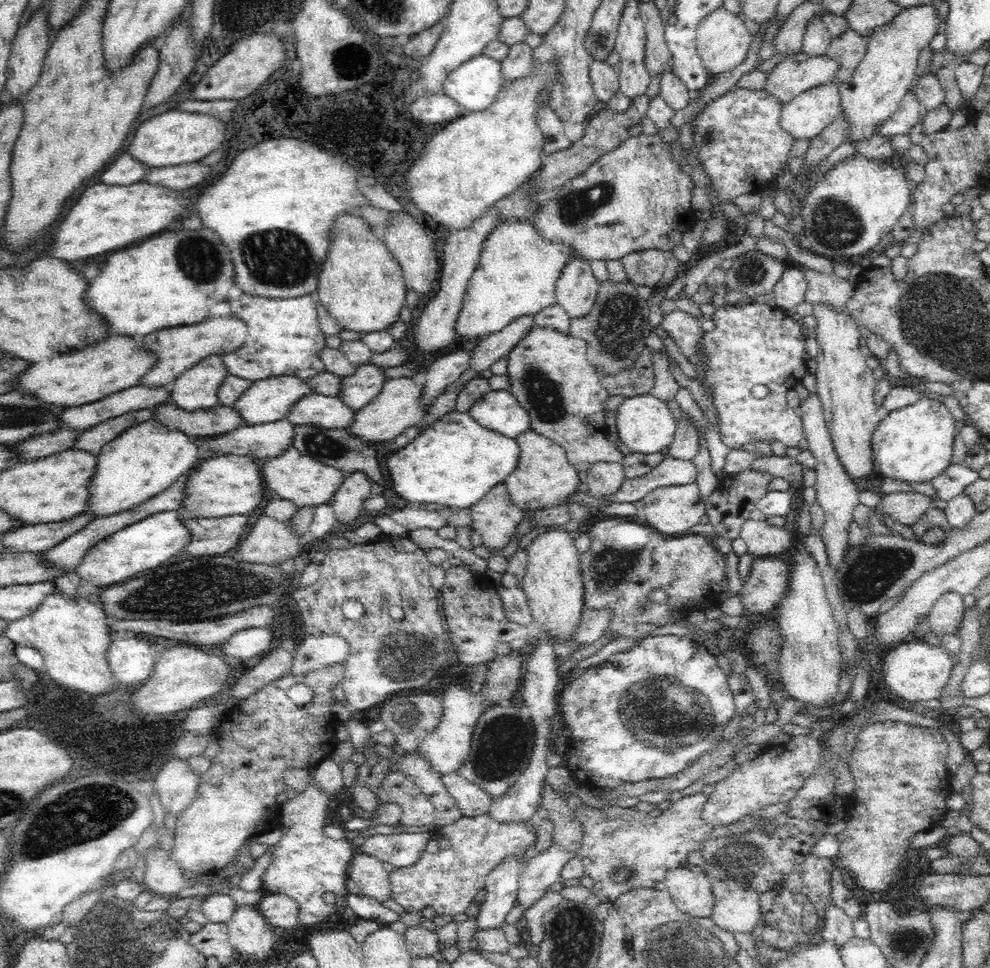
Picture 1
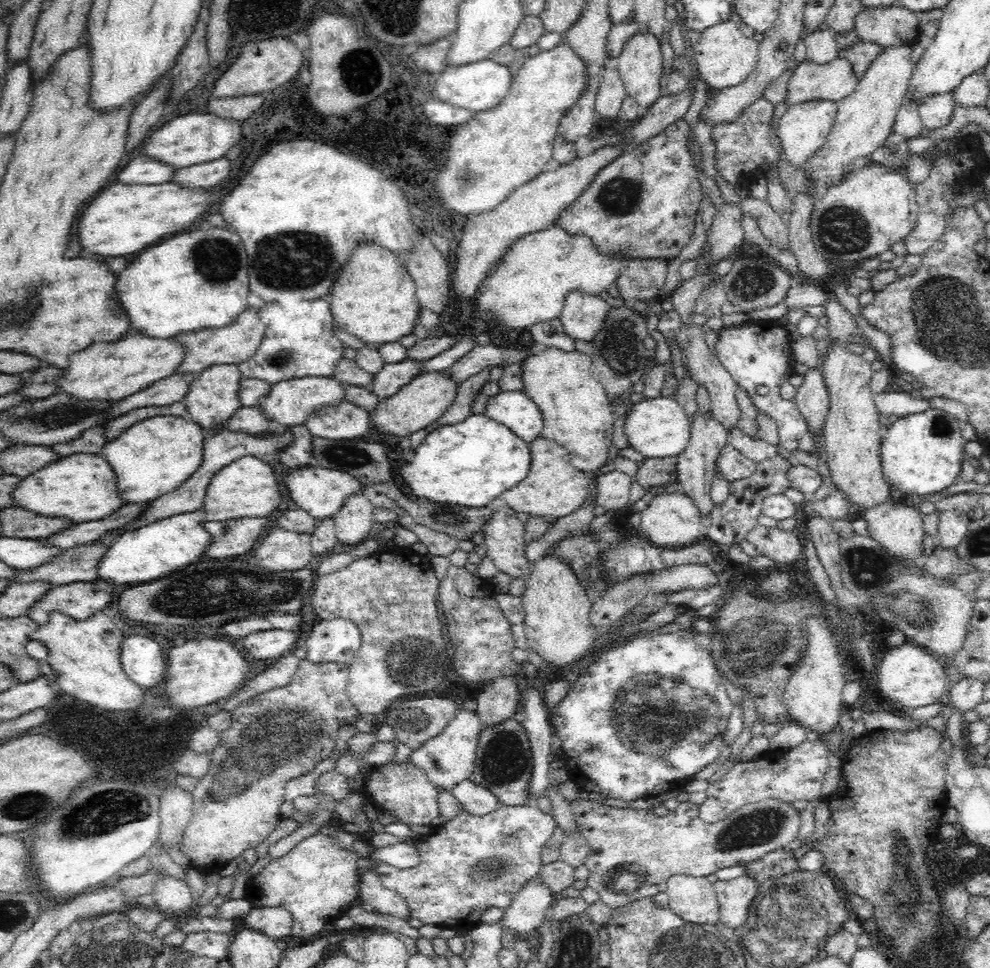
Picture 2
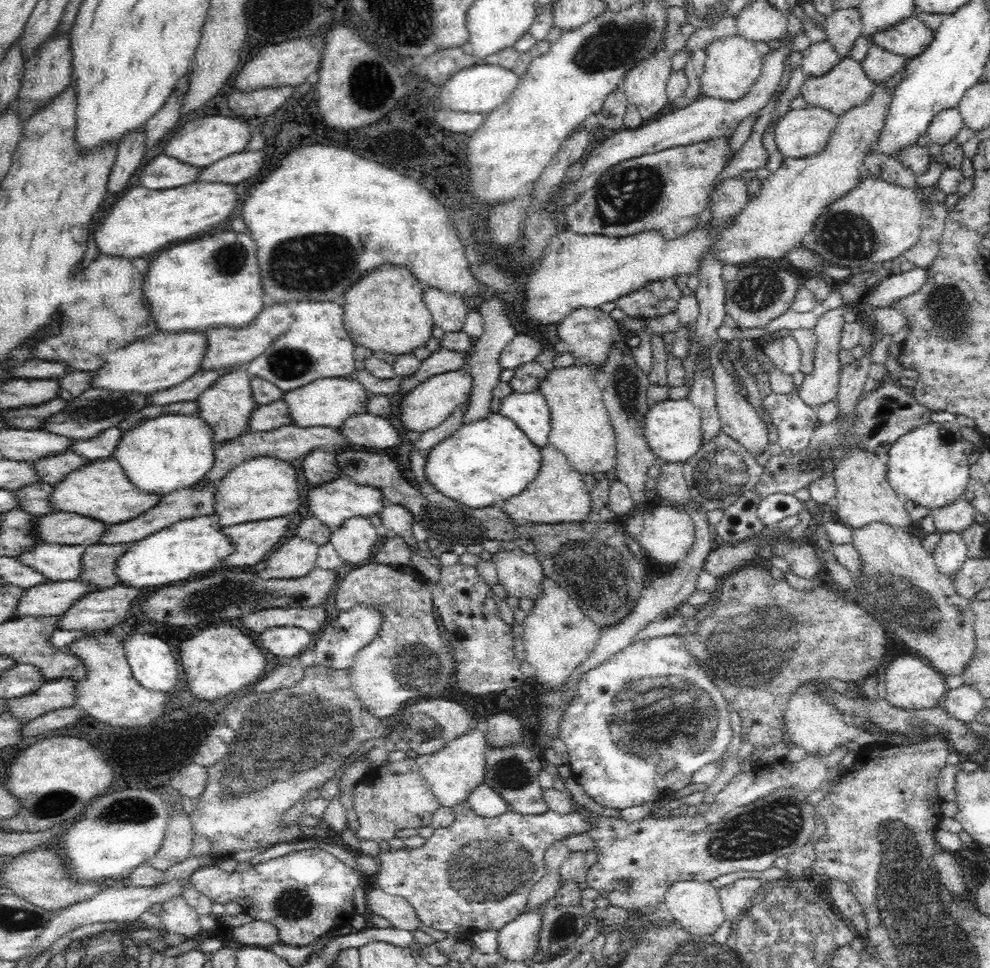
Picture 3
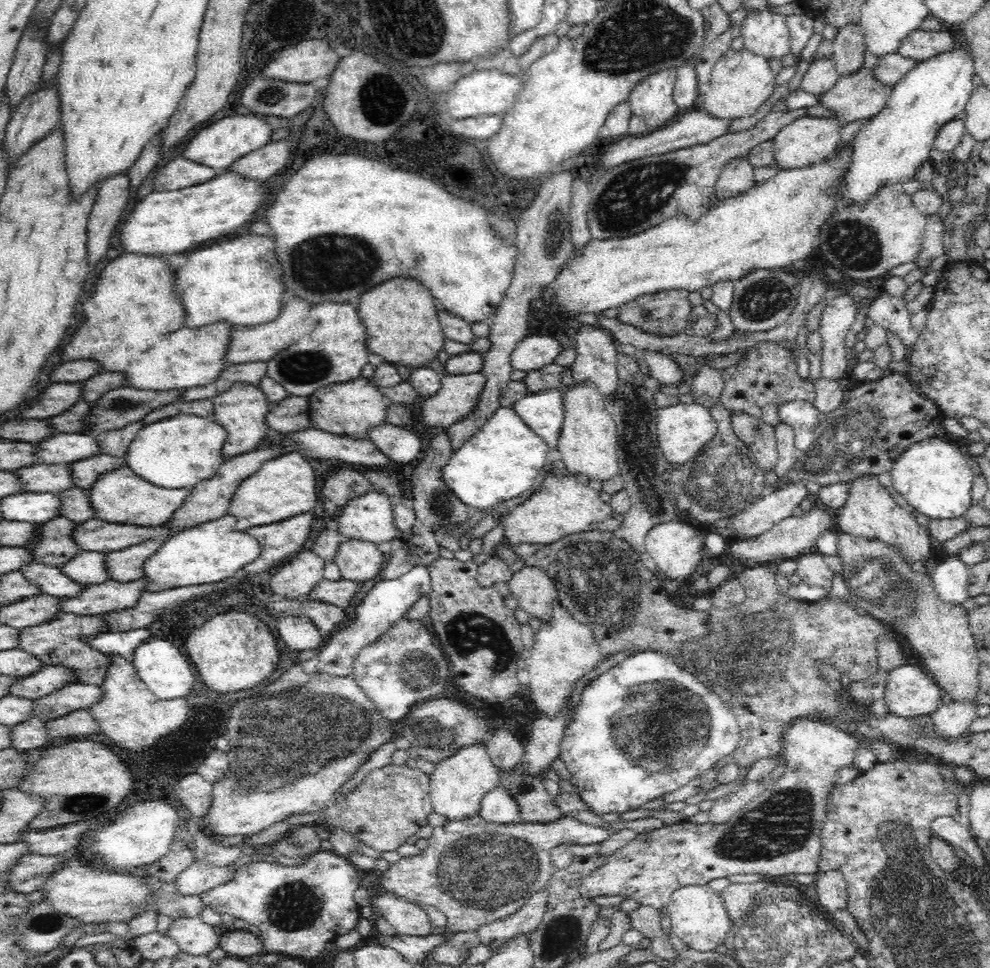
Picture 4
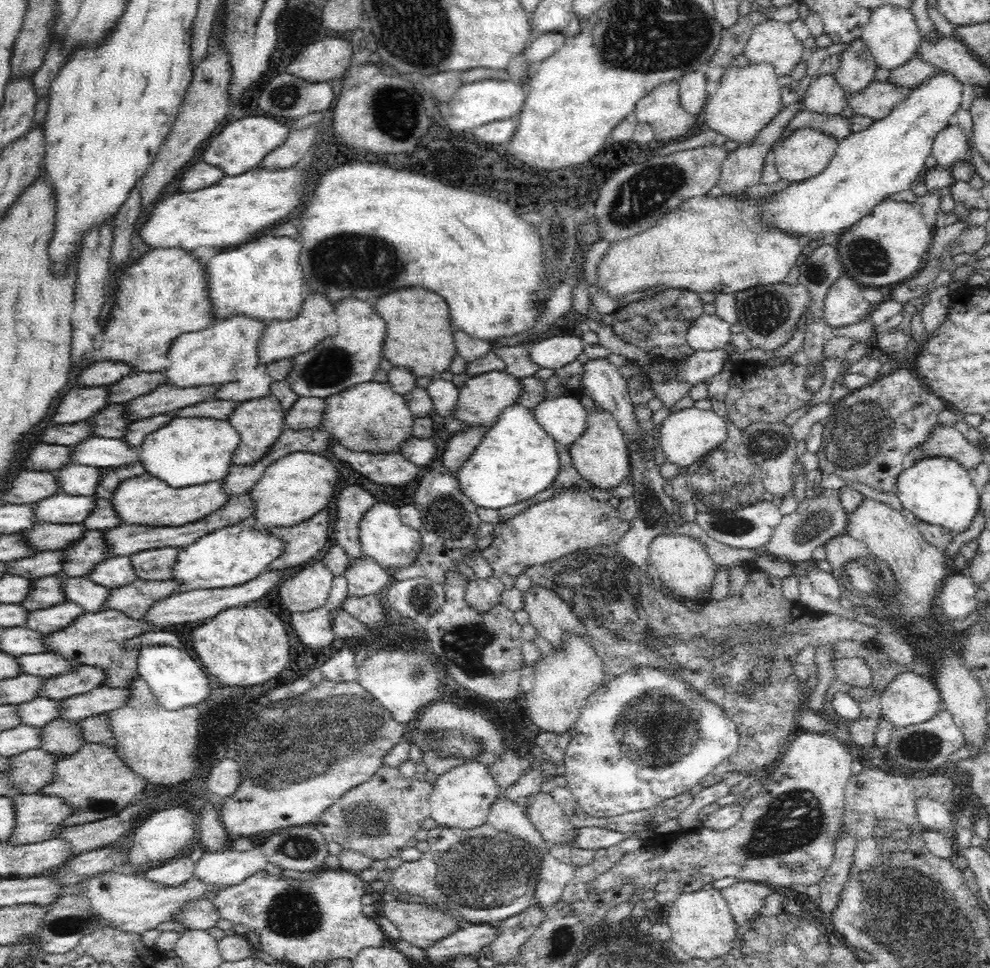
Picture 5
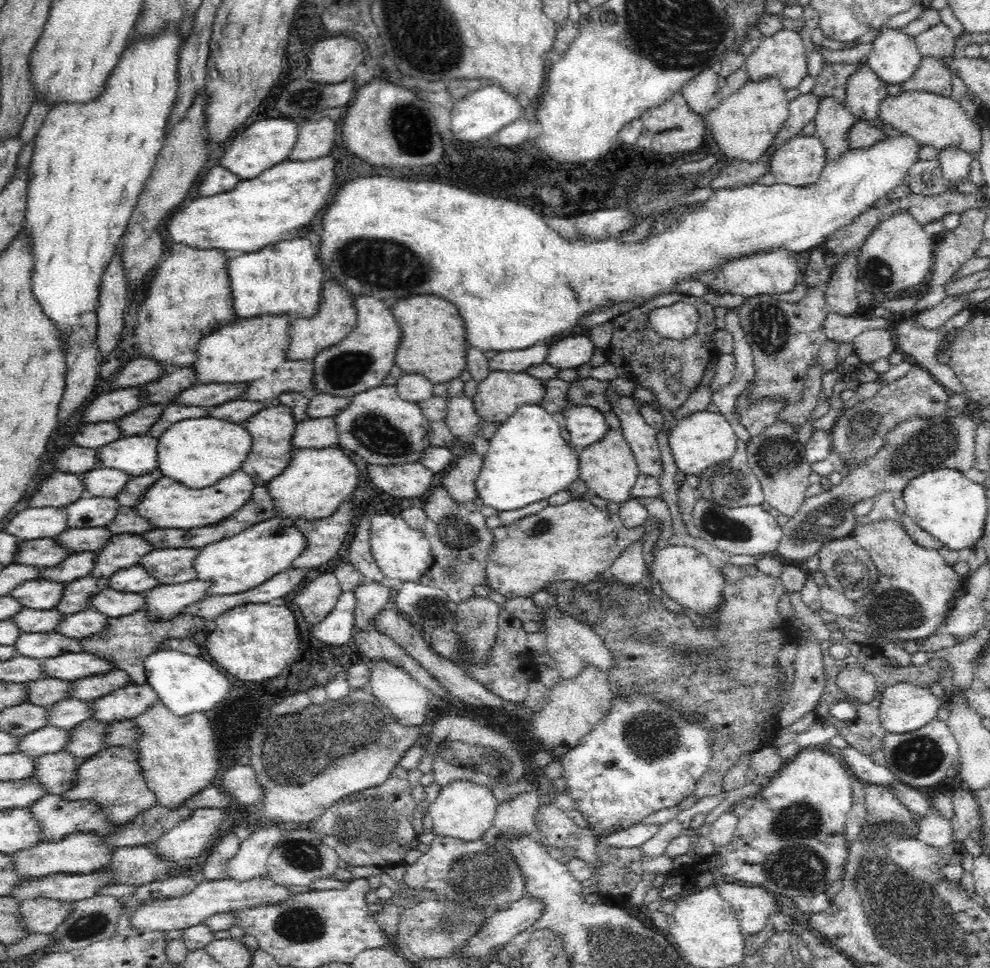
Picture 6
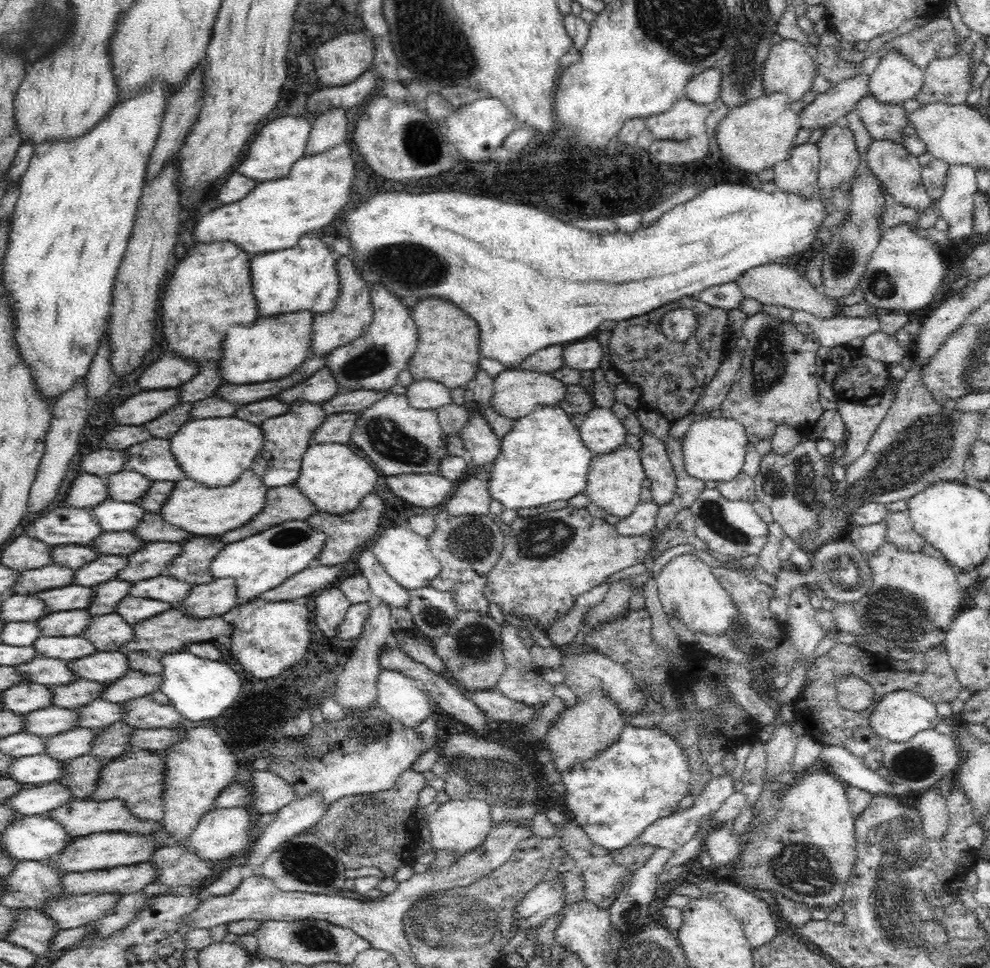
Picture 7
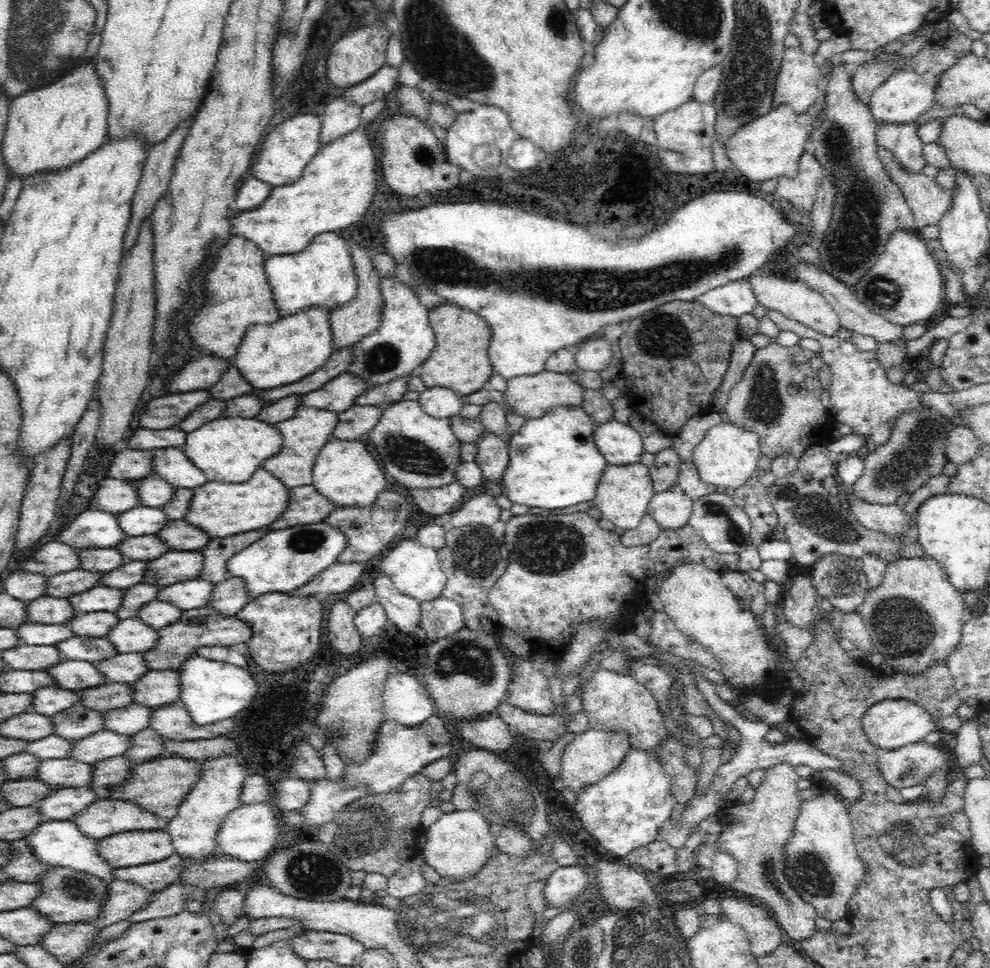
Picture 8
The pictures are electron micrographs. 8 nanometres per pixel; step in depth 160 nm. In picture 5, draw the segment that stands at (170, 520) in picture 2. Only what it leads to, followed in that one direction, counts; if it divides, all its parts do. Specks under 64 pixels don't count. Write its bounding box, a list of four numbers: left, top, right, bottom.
[171,517,285,592]

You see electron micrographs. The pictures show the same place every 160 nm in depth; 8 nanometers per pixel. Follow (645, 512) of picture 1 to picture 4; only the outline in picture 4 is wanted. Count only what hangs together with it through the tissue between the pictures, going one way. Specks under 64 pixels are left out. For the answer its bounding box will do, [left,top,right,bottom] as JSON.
[645,519,704,580]

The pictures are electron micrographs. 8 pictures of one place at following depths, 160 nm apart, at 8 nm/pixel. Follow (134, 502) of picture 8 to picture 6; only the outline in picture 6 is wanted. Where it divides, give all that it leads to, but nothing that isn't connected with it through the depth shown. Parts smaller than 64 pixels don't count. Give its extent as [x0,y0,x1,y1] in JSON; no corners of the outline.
[24,471,86,508]

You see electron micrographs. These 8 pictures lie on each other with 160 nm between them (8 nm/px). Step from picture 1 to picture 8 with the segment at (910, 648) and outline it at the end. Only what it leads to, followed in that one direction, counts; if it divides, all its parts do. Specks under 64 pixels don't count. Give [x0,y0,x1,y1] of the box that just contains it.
[861,700,938,750]

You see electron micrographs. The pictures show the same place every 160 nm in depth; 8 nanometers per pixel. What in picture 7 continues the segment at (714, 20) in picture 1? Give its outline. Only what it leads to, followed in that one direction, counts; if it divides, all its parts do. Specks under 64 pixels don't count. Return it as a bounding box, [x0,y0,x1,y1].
[715,92,801,174]

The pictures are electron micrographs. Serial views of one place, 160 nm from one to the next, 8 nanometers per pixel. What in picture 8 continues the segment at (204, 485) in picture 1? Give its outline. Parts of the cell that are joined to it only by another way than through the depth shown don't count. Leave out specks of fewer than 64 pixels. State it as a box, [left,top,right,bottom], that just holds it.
[311,439,388,507]

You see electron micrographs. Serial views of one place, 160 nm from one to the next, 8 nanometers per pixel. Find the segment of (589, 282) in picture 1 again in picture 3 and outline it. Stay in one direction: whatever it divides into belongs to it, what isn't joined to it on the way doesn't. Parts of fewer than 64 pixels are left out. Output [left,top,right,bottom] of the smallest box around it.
[557,307,622,370]

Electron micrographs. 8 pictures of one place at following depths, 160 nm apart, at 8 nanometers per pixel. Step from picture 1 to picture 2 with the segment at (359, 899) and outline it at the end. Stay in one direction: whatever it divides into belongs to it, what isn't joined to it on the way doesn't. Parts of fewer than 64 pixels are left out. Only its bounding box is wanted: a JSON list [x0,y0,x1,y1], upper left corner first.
[347,905,420,939]

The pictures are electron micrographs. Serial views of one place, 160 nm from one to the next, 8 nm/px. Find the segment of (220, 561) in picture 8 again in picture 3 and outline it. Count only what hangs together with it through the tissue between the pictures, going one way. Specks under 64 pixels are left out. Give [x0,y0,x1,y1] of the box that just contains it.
[77,543,131,589]

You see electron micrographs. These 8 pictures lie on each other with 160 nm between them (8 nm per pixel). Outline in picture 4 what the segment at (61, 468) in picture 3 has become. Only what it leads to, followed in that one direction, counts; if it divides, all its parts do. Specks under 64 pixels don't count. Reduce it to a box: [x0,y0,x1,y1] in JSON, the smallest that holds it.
[67,453,126,489]

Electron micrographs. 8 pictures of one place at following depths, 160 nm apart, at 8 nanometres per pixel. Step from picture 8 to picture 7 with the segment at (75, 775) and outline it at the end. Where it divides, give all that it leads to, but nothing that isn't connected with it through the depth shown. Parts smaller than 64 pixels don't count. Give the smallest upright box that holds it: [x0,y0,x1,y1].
[7,754,65,785]

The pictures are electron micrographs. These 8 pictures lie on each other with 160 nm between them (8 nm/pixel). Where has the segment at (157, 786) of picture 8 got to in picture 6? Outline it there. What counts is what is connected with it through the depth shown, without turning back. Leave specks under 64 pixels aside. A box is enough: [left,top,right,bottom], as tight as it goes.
[61,745,157,825]

